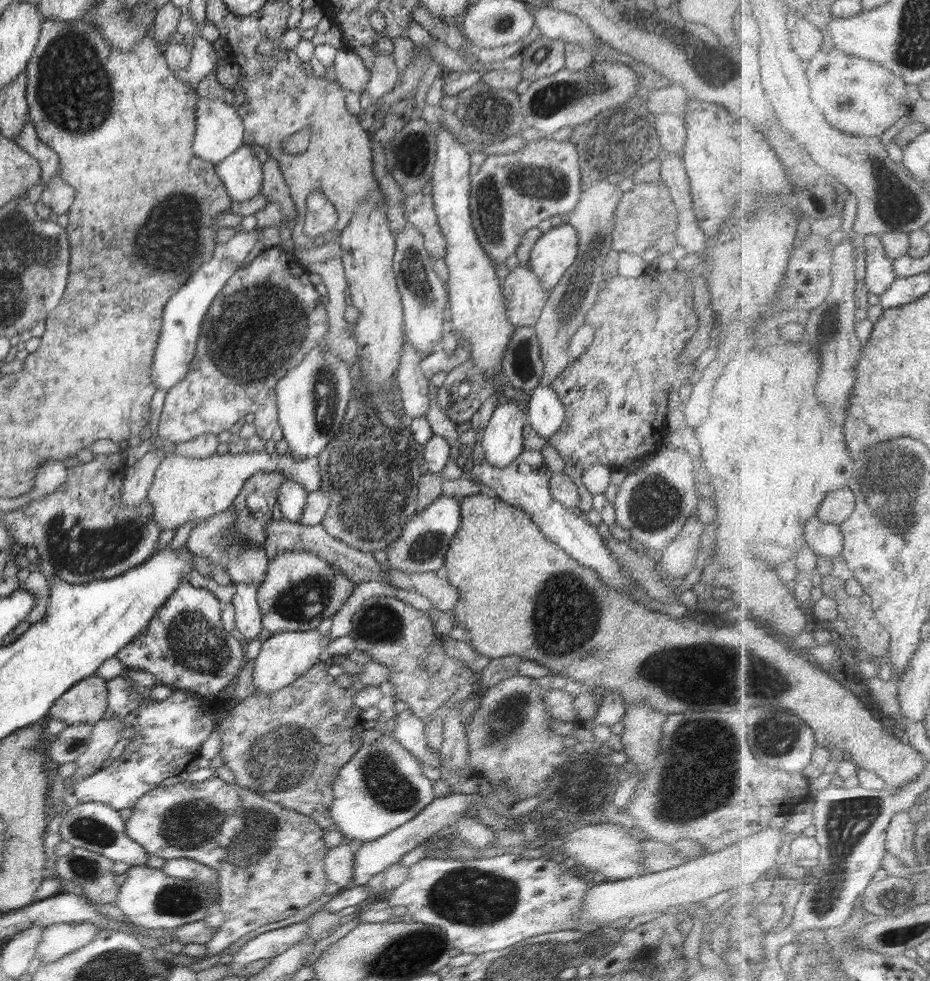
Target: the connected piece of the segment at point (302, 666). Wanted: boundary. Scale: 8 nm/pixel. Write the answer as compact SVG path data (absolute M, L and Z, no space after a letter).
M318 628L306 632L279 632L261 642L261 649L254 661L254 686L257 692L276 692L320 663L320 654L330 644L330 633L322 634Z

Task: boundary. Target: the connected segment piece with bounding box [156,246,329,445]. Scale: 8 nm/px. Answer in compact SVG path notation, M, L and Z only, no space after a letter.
M282 246L265 248L250 266L244 265L235 270L233 277L210 306L202 322L197 352L194 353L186 378L172 386L166 394L162 416L156 426L158 439L177 445L206 433L218 435L232 428L247 414L254 414L256 434L266 441L278 442L283 438L283 430L278 422L276 383L292 367L302 362L311 348L323 341L328 332L326 306L322 303L322 296L315 290L313 275Z

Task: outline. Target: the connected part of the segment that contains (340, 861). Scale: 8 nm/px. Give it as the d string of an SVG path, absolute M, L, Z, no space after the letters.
M343 841L340 845L328 849L324 855L324 870L331 883L336 883L340 888L349 888L354 875L355 852L361 846L358 842Z

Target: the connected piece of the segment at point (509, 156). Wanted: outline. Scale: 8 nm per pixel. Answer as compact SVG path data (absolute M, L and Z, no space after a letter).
M551 137L527 141L524 147L516 152L487 155L478 173L471 176L470 208L478 241L488 251L495 265L516 254L516 247L520 245L522 235L527 230L537 227L542 220L548 220L551 216L570 214L574 210L583 192L580 162L577 144L570 144L568 140L556 141Z

